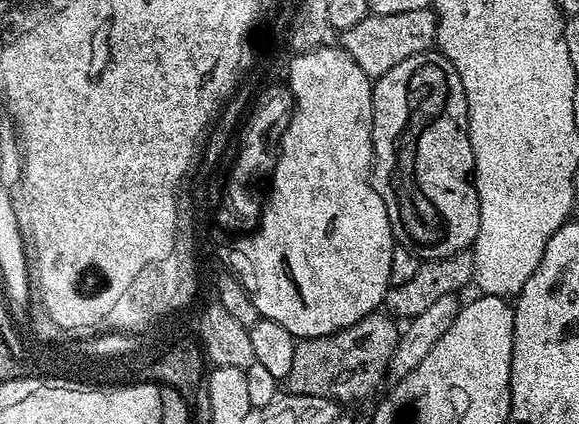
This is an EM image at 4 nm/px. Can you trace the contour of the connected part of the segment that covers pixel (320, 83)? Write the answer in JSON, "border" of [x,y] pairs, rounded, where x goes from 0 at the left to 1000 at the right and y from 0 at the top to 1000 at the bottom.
{"border":[[[565,101],[554,116],[541,116],[530,125],[503,132],[501,184],[497,198],[508,245],[501,288],[492,288],[487,307],[487,337],[480,344],[480,380],[473,389],[473,415],[463,439],[459,479],[453,488],[453,512],[446,519],[446,538],[409,561],[411,568],[390,597],[390,616],[397,623],[396,642],[409,653],[423,677],[435,715],[442,724],[447,750],[454,757],[484,762],[509,800],[530,795],[558,795],[573,790],[594,771],[608,771],[622,752],[639,745],[667,708],[667,684],[674,679],[674,642],[677,639],[677,592],[684,585],[680,547],[670,526],[670,498],[663,488],[663,469],[649,450],[642,425],[646,396],[646,330],[642,328],[642,281],[646,278],[646,203],[642,186],[601,130],[598,118]]]}

